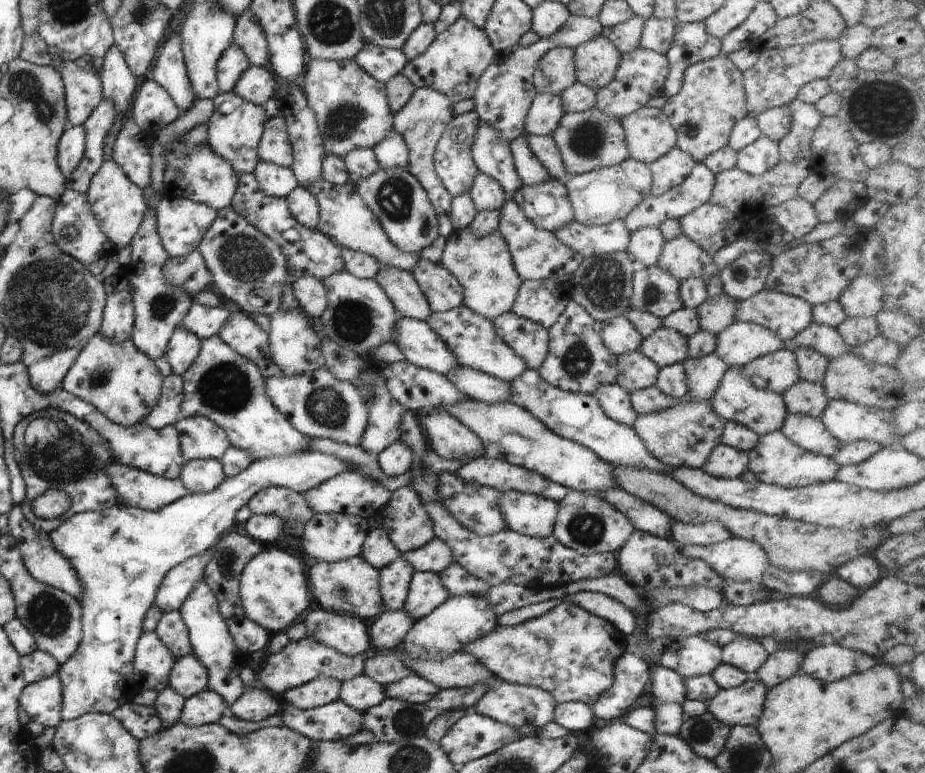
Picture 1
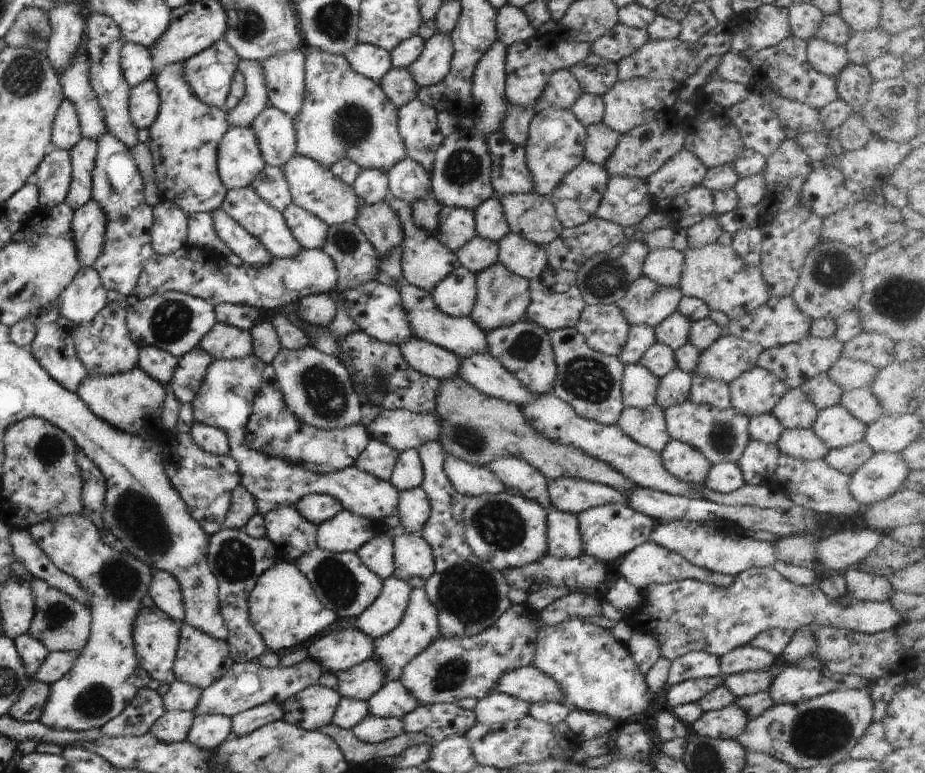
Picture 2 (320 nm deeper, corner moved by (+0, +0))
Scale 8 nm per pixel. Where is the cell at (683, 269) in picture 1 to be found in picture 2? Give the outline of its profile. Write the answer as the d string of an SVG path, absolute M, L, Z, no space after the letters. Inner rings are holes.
M715 242L704 247L685 249L681 254L684 261L678 289L683 297L702 300L711 310L721 311L729 319L749 314L770 299L758 267L746 265L730 245Z

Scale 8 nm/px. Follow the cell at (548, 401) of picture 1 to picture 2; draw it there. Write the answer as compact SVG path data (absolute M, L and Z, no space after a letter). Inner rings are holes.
M477 352L466 357L459 356L458 376L475 390L516 407L520 407L533 396L489 353Z

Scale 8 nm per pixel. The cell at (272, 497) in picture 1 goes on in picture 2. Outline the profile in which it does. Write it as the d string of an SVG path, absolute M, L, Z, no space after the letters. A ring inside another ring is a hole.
M279 507L263 516L266 537L274 544L278 560L294 561L316 547L316 526L305 520L293 507Z

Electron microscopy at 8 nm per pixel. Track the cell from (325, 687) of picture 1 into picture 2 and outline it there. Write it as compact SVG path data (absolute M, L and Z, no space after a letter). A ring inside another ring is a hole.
M321 685L305 687L280 704L281 719L308 731L317 731L330 724L340 698L333 689Z

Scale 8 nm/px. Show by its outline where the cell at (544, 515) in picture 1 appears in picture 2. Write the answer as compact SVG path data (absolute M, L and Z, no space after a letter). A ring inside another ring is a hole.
M551 506L546 512L546 554L556 559L574 559L582 552L576 514L564 513Z

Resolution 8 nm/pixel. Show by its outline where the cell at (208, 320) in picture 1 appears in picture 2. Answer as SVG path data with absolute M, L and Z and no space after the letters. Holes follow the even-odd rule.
M165 291L141 300L129 294L126 303L125 326L133 344L154 346L176 359L197 347L202 336L216 323L213 307L207 301L177 291Z

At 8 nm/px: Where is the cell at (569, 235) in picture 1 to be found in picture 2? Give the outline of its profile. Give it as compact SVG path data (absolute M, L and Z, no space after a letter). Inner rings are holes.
M533 192L495 196L511 233L540 246L559 236L562 226L545 197Z

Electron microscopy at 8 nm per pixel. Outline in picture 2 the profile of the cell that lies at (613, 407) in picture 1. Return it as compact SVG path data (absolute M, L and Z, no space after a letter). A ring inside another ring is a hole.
M655 404L644 409L624 407L616 426L627 438L659 455L671 439L666 431L663 411Z

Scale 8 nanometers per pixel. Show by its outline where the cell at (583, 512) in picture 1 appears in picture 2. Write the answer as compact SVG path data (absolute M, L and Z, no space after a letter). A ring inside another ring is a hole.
M609 503L588 508L576 514L582 552L602 561L603 564L613 563L615 558L626 555L637 545L648 540L650 532L657 522L644 514L634 511L627 504Z

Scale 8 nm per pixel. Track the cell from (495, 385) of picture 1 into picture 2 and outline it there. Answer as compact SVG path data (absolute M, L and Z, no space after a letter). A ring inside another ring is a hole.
M411 336L398 344L401 356L417 372L435 380L458 376L458 360L450 350Z

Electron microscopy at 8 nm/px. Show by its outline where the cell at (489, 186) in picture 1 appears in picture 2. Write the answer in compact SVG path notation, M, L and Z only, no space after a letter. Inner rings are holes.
M495 194L473 210L474 229L479 238L497 244L510 232Z

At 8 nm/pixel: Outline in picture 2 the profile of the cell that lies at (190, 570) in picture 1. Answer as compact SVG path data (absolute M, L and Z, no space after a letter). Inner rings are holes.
M153 571L146 594L161 612L164 612L171 620L182 623L184 612L180 588L170 573Z

